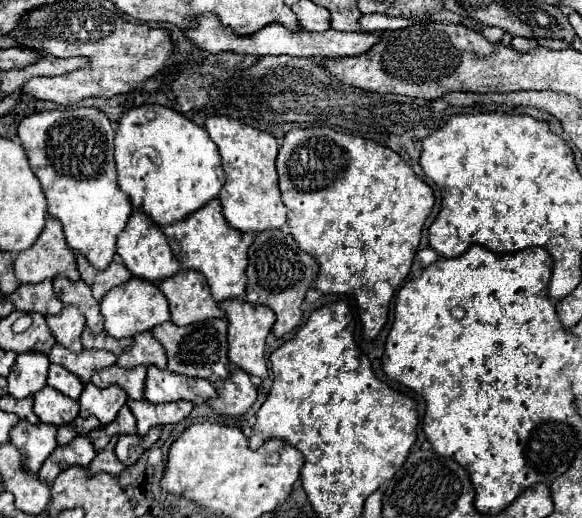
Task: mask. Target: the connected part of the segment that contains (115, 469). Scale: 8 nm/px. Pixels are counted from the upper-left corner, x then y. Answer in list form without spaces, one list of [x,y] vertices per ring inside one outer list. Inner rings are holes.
[[[113,438],[101,452],[97,452],[97,456],[91,460],[93,464],[89,464],[89,474],[93,476],[93,474],[97,474],[97,472],[109,472],[109,474],[121,474],[123,472],[123,464],[117,460],[117,456],[115,456],[115,452],[113,452],[113,448],[115,448],[115,442],[117,442],[117,438]]]

